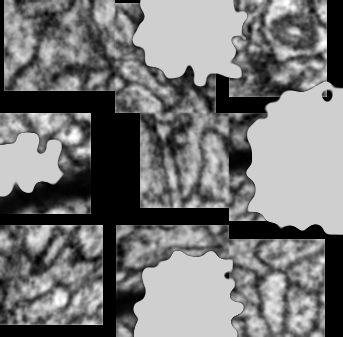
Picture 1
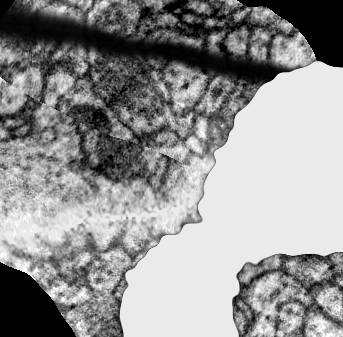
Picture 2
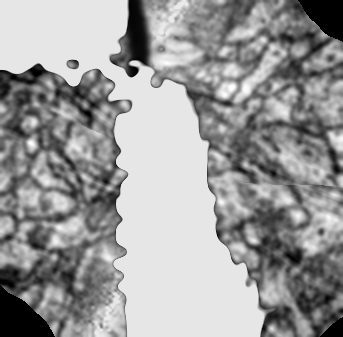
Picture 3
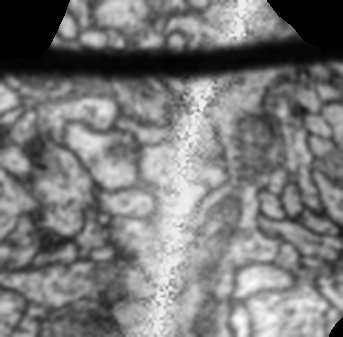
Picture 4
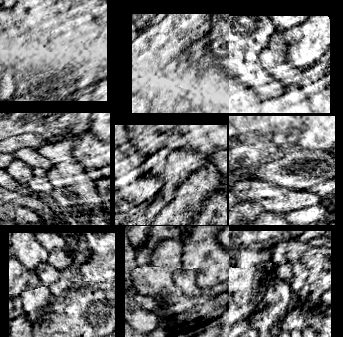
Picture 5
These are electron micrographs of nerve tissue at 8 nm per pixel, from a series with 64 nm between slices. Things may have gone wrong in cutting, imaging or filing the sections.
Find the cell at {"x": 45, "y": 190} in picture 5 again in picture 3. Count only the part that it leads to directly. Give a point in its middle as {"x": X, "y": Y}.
{"x": 213, "y": 81}

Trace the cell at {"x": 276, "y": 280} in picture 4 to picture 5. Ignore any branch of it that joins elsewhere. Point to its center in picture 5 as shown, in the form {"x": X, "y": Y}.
{"x": 5, "y": 90}

